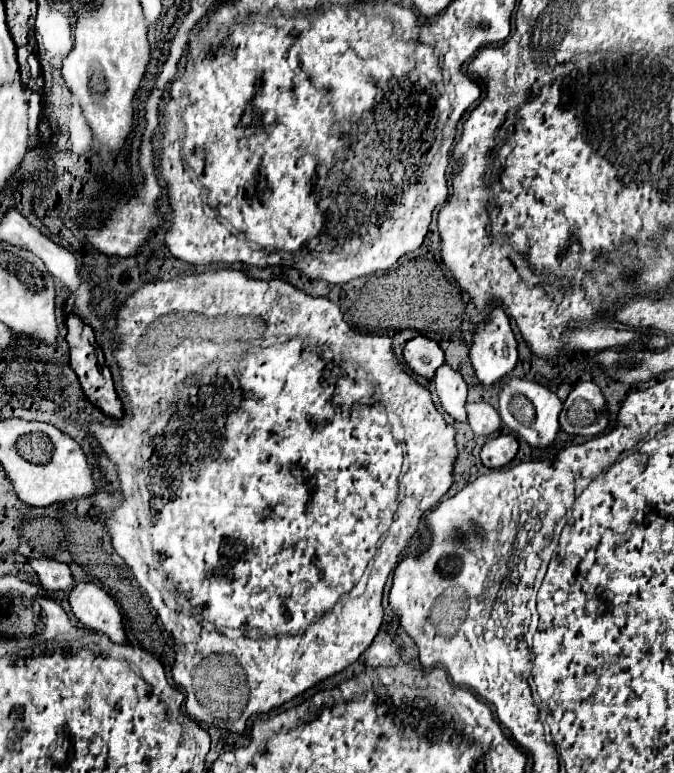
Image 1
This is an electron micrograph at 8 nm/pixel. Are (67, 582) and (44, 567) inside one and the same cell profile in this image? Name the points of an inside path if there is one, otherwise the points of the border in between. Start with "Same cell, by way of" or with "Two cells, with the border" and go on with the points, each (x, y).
Same cell, by way of (66, 578)

